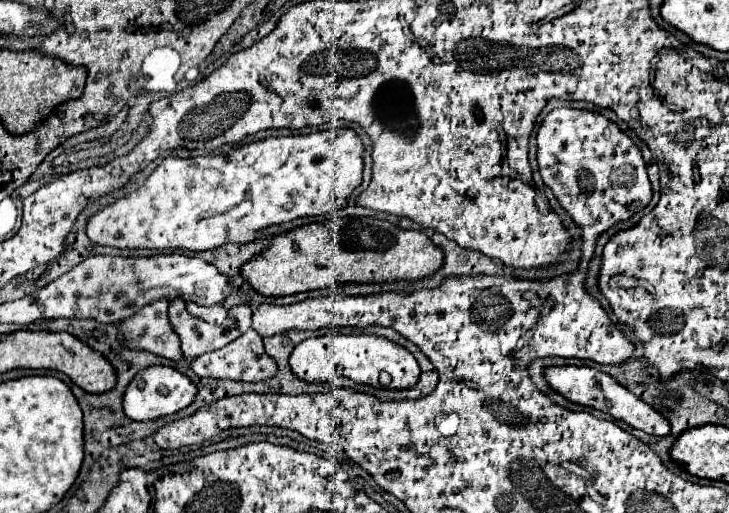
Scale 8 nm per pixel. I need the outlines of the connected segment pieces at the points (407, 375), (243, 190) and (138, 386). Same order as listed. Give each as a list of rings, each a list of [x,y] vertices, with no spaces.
[[[337,334],[337,336],[317,336],[317,338],[303,340],[301,344],[295,346],[295,350],[289,358],[289,364],[297,378],[301,378],[305,382],[313,382],[313,384],[333,382],[333,380],[345,376],[357,384],[367,384],[367,386],[377,388],[379,372],[387,372],[393,378],[391,388],[405,390],[405,388],[413,388],[421,374],[421,368],[411,352],[407,352],[405,348],[401,348],[399,344],[395,344],[387,338],[367,336],[367,334],[361,334],[361,336]]]
[[[351,128],[311,132],[305,136],[267,138],[233,148],[227,158],[165,158],[137,192],[109,204],[89,218],[87,236],[115,248],[187,248],[211,250],[225,244],[249,244],[257,232],[303,216],[323,216],[347,206],[347,198],[363,180],[363,144]]]
[[[151,366],[151,368],[141,370],[133,378],[133,382],[127,386],[127,392],[123,396],[123,408],[129,418],[147,422],[147,420],[169,416],[187,408],[195,400],[195,396],[197,396],[197,386],[185,374],[169,366]]]

